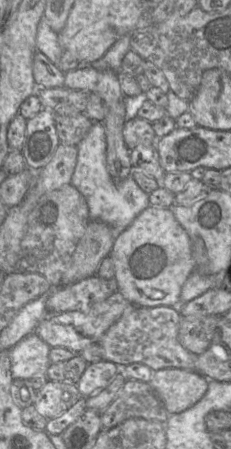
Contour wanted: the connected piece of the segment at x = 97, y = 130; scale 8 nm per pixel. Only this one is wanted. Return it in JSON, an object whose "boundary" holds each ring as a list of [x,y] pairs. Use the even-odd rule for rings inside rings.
{"boundary":[[[93,122],[87,135],[77,145],[77,163],[70,184],[85,197],[90,220],[101,221],[114,233],[121,233],[150,206],[149,195],[138,186],[131,174],[122,182],[114,183],[107,170],[106,148],[103,123]]]}

